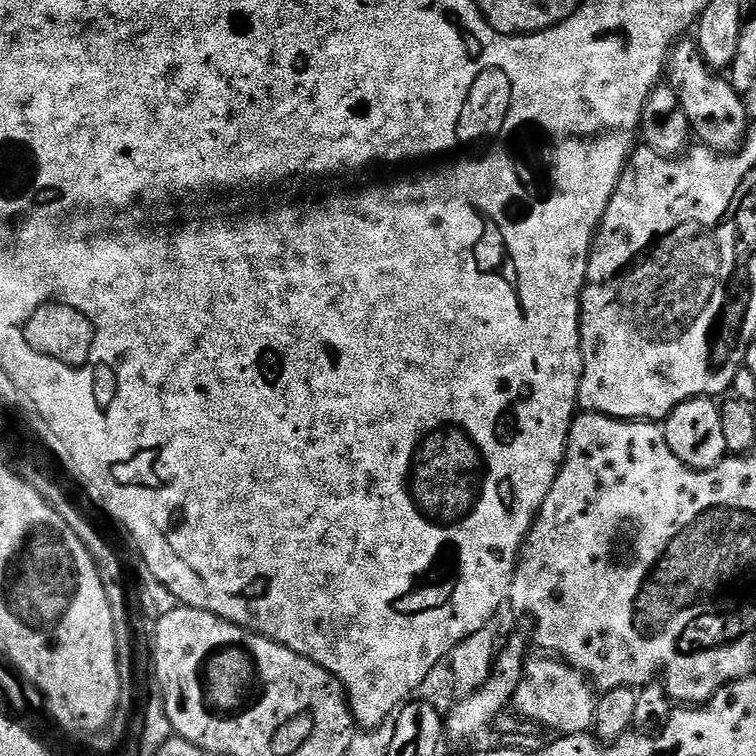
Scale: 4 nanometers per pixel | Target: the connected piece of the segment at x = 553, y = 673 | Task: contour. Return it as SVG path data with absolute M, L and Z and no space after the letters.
M532 658L527 661L514 708L517 708L526 719L553 728L556 734L587 733L593 727L596 715L598 696L593 685L584 673L567 663L556 658L544 659L548 660Z

